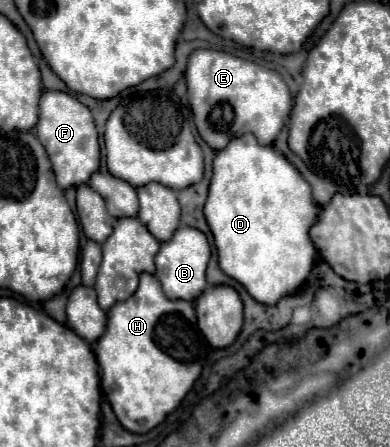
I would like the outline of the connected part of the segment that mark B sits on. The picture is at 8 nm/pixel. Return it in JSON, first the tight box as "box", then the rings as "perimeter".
{"box":[156,226,210,302],"perimeter":[[[180,226],[172,240],[160,244],[160,252],[156,254],[156,278],[160,280],[166,296],[170,300],[188,300],[194,302],[206,288],[206,266],[210,260],[210,244],[198,228]]]}

